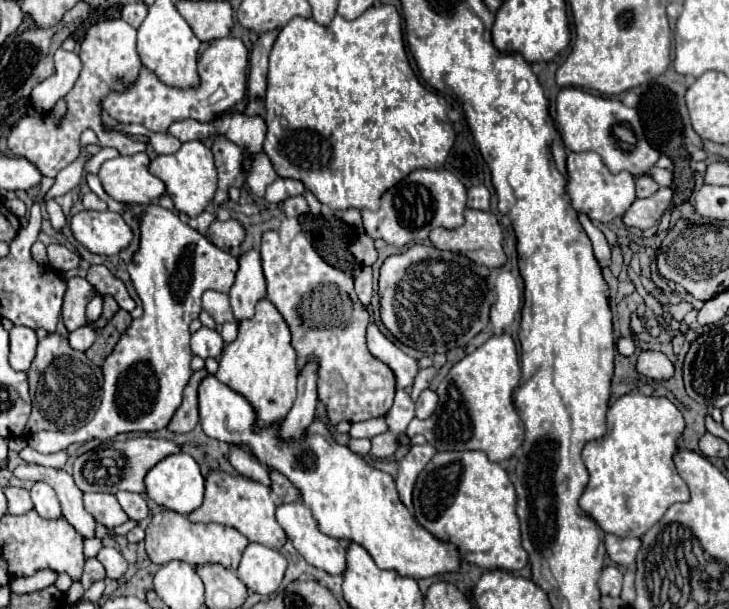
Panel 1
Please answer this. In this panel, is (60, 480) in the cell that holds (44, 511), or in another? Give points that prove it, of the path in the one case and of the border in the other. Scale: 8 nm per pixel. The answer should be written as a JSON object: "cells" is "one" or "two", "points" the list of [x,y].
{"cells":"two","points":[[34,482],[43,481],[52,486],[52,489],[54,489],[58,496],[62,516]]}

